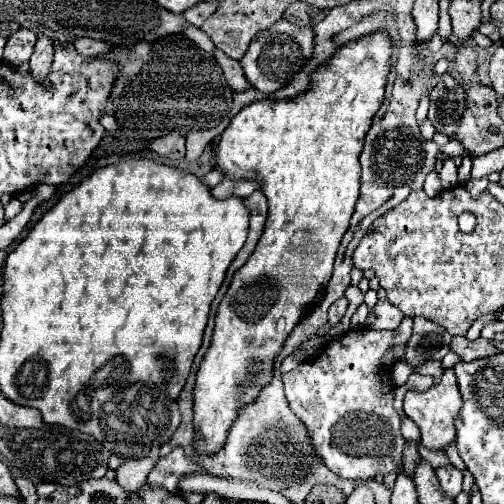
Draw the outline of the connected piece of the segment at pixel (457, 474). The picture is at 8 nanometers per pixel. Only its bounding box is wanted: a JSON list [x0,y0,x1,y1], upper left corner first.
[435,466,463,498]

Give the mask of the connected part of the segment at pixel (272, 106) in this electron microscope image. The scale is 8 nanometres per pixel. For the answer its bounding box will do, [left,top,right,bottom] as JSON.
[195,30,393,454]

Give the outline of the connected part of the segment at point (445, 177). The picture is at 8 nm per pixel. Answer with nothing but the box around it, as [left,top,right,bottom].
[439,158,457,188]

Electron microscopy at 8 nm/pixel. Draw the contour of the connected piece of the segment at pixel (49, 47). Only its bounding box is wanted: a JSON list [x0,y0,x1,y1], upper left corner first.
[29,34,53,86]

